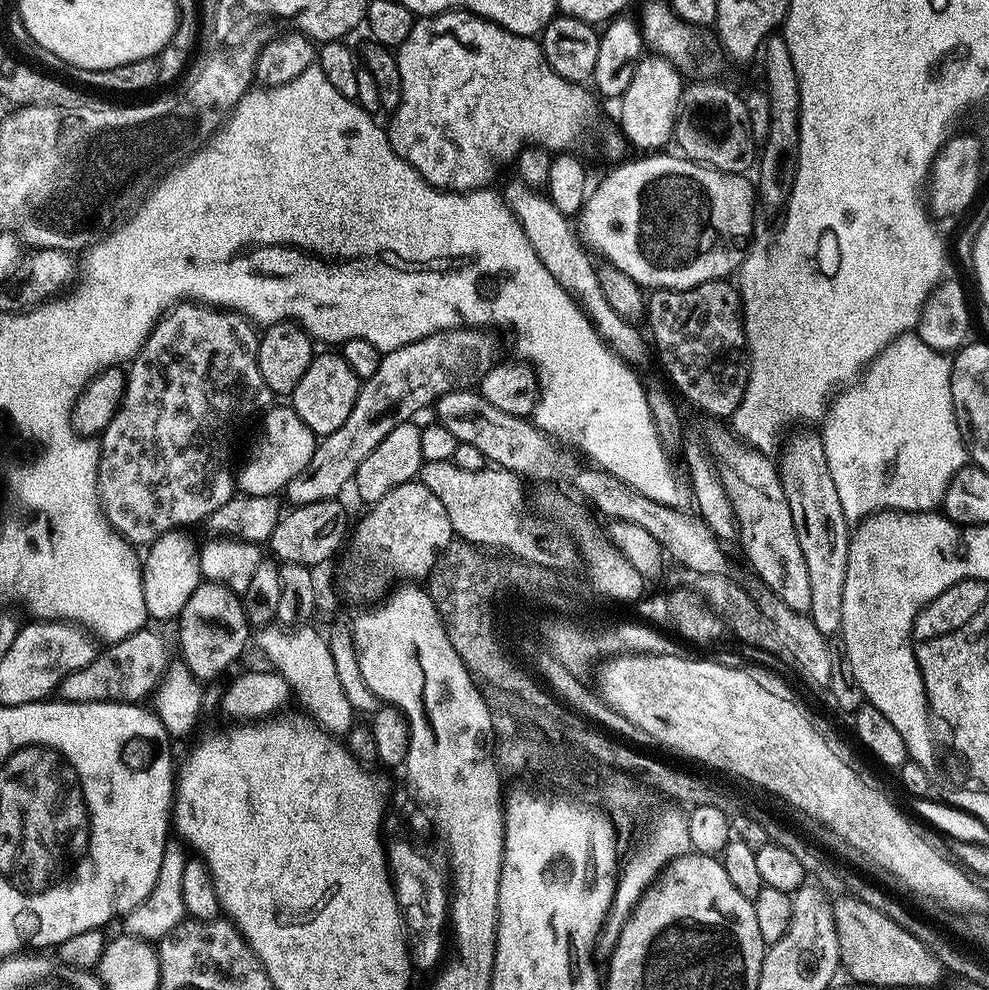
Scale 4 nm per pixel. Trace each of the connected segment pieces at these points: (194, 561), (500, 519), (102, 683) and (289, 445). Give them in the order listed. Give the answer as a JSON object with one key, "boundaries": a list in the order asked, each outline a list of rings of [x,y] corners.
{"boundaries":[[[[187,531],[163,532],[159,538],[147,545],[142,556],[144,577],[144,601],[149,617],[156,620],[175,621],[186,606],[190,594],[202,582],[200,574],[200,549],[197,541],[187,536]]],[[[425,460],[423,464],[420,465],[420,471],[418,473],[419,483],[426,486],[426,490],[430,490],[430,494],[434,494],[434,498],[438,498],[438,502],[442,502],[442,507],[446,510],[446,518],[450,518],[450,526],[452,527],[453,533],[457,537],[460,536],[462,539],[466,540],[469,545],[474,543],[487,544],[491,541],[501,541],[503,544],[511,545],[511,548],[516,549],[516,552],[522,552],[526,549],[526,539],[520,534],[519,519],[516,516],[516,503],[519,500],[519,493],[517,491],[517,483],[521,479],[519,475],[513,472],[508,472],[504,468],[499,468],[497,466],[484,466],[477,472],[471,472],[470,470],[459,469],[451,460]]],[[[141,630],[130,634],[124,640],[117,640],[109,643],[105,652],[100,652],[91,657],[86,666],[74,670],[60,683],[58,696],[61,701],[69,704],[135,704],[143,701],[143,696],[155,693],[157,684],[164,678],[170,663],[168,652],[164,649],[164,644],[160,641],[160,636],[156,632]]],[[[291,406],[272,408],[264,416],[264,429],[248,456],[248,461],[238,468],[238,488],[245,496],[275,496],[283,493],[283,488],[299,472],[308,472],[318,438],[302,422],[302,418]]]]}

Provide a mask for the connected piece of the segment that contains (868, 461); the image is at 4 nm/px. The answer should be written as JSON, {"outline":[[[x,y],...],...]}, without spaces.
{"outline":[[[899,335],[892,342],[894,343],[895,348],[892,348],[891,350],[887,349],[884,356],[880,357],[880,360],[876,362],[875,366],[886,366],[886,370],[890,370],[890,366],[918,366],[918,368],[920,368],[918,376],[922,376],[922,384],[918,384],[918,386],[906,386],[906,388],[912,388],[912,390],[906,392],[906,394],[910,394],[910,398],[908,398],[906,394],[904,394],[904,398],[902,398],[902,388],[904,388],[904,386],[902,386],[902,380],[896,380],[894,382],[894,374],[892,374],[892,382],[890,382],[890,378],[888,378],[888,382],[886,383],[888,392],[894,392],[894,390],[896,390],[896,392],[900,394],[900,398],[896,398],[896,402],[892,402],[892,408],[896,408],[896,410],[892,410],[892,412],[884,412],[884,410],[880,408],[880,404],[876,406],[876,398],[872,398],[872,396],[876,396],[876,388],[872,390],[872,383],[870,383],[870,386],[866,386],[866,388],[870,388],[870,390],[864,390],[864,383],[860,383],[859,387],[852,389],[846,396],[842,396],[840,403],[836,404],[835,411],[832,411],[831,419],[828,420],[828,452],[826,453],[826,462],[829,462],[829,460],[856,460],[856,464],[860,464],[860,496],[864,496],[864,504],[868,504],[868,509],[870,509],[871,513],[881,510],[930,512],[943,501],[944,491],[948,489],[948,483],[952,481],[957,470],[965,467],[966,461],[970,456],[966,447],[965,433],[962,431],[961,426],[958,425],[956,412],[952,408],[952,396],[954,393],[952,360],[949,359],[945,353],[938,352],[935,348],[926,346],[926,342],[922,342],[917,335],[911,342],[906,335]]]}

